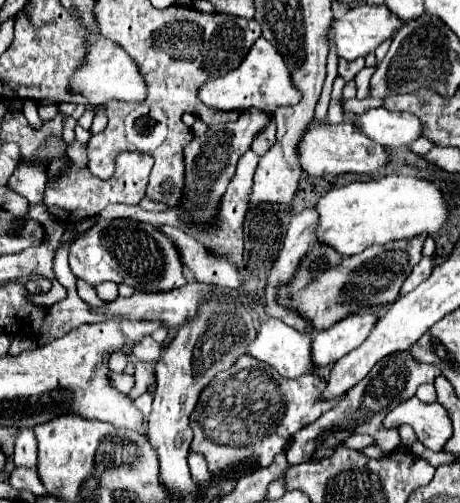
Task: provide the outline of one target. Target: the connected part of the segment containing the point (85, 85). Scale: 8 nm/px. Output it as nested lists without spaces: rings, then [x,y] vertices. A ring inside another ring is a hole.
[[[95,36],[91,38],[91,48],[89,48],[89,56],[83,64],[81,70],[77,70],[69,82],[71,90],[73,92],[81,92],[87,96],[89,100],[89,106],[79,119],[79,124],[89,130],[94,118],[94,108],[97,104],[105,104],[113,98],[117,100],[125,100],[125,102],[137,102],[137,100],[143,100],[147,96],[147,88],[143,84],[143,78],[139,76],[139,70],[135,66],[135,62],[113,42],[101,38],[101,36]]]

